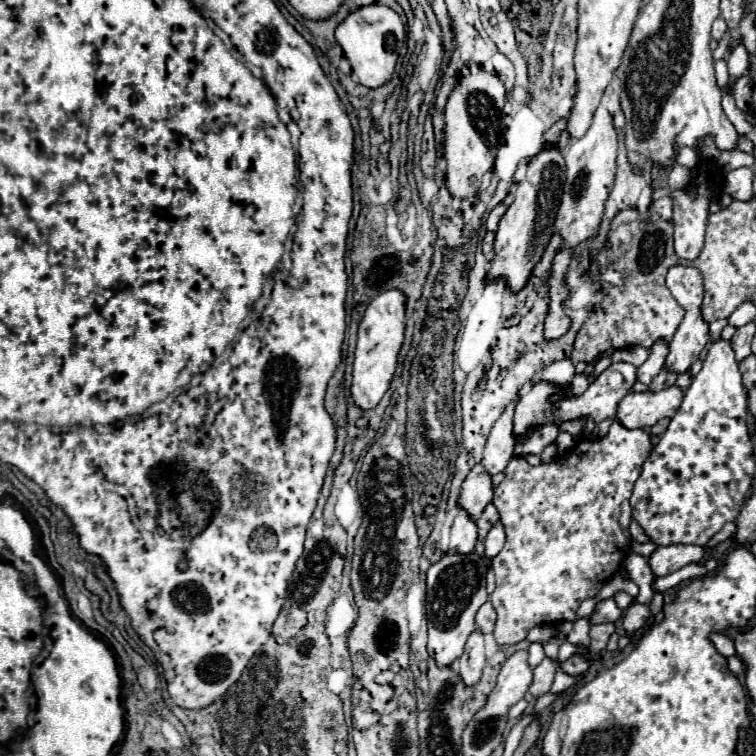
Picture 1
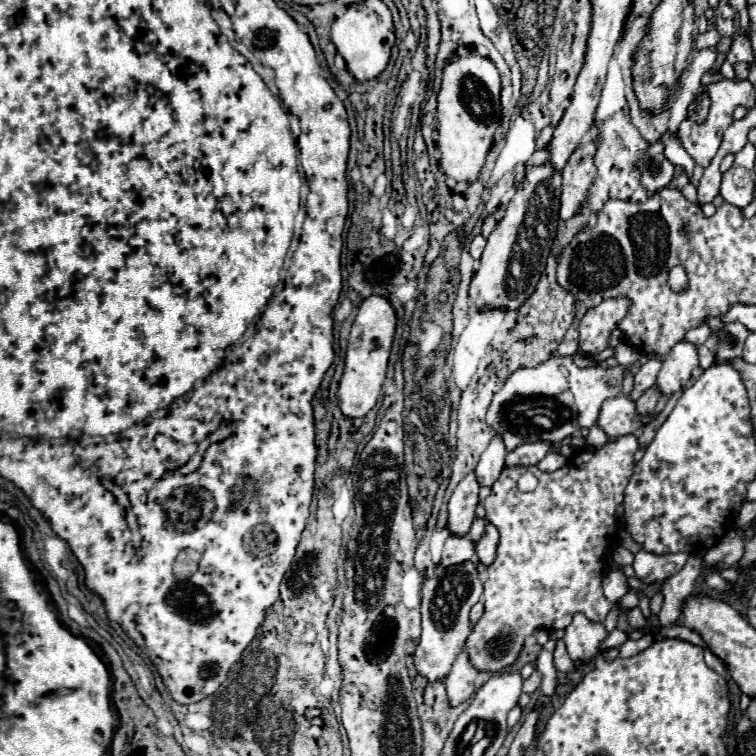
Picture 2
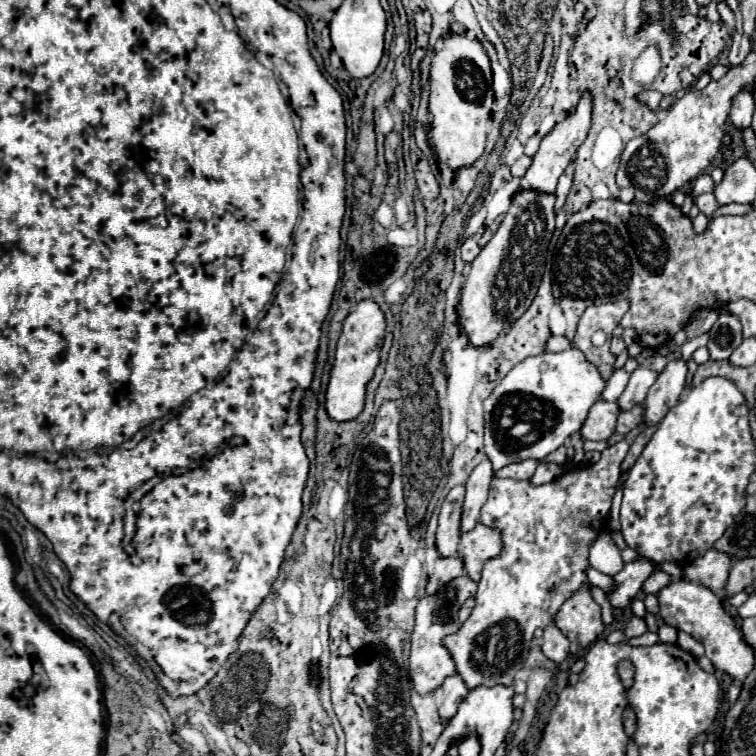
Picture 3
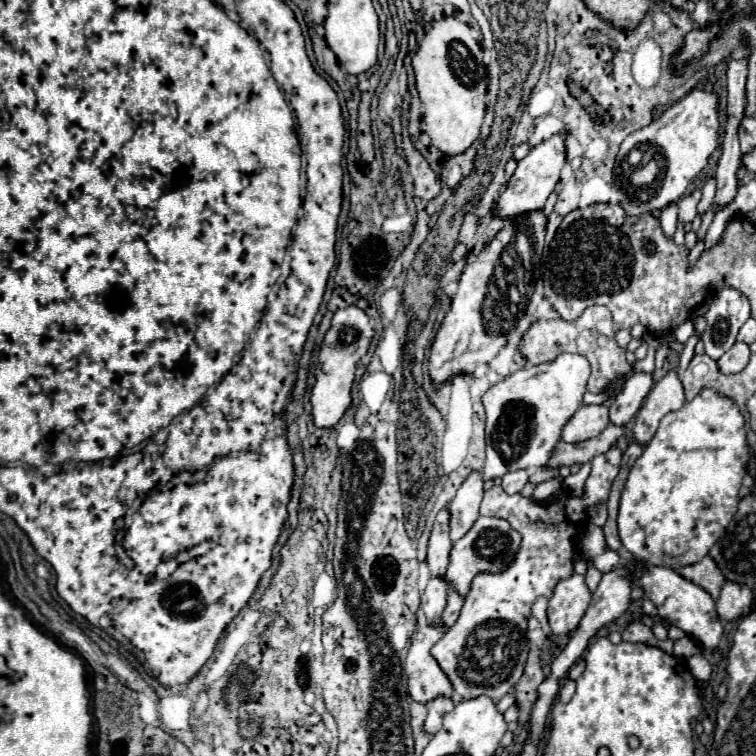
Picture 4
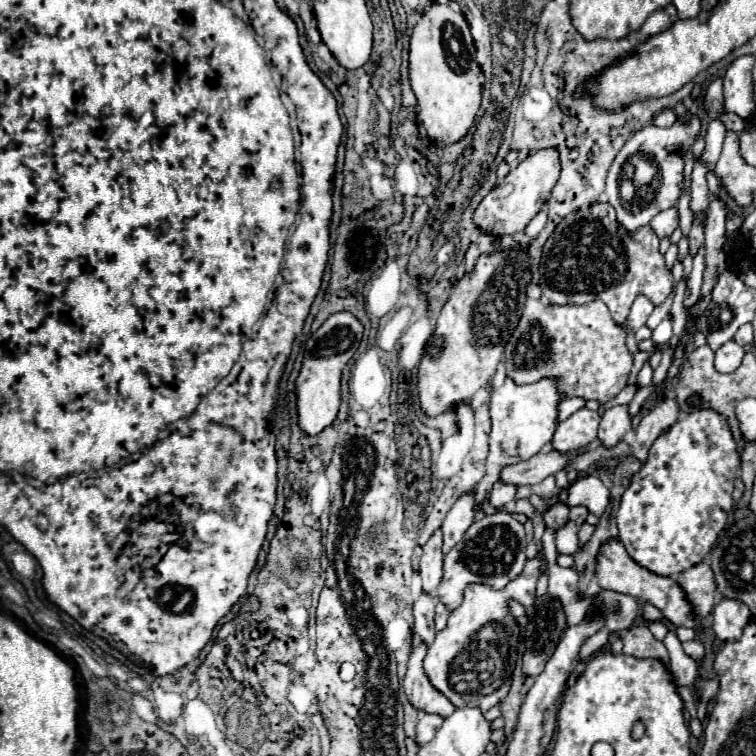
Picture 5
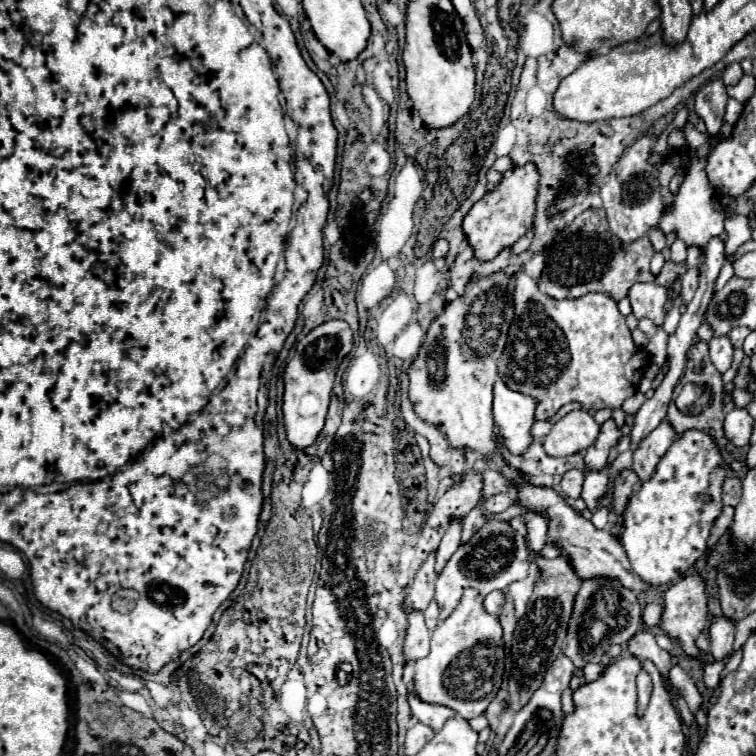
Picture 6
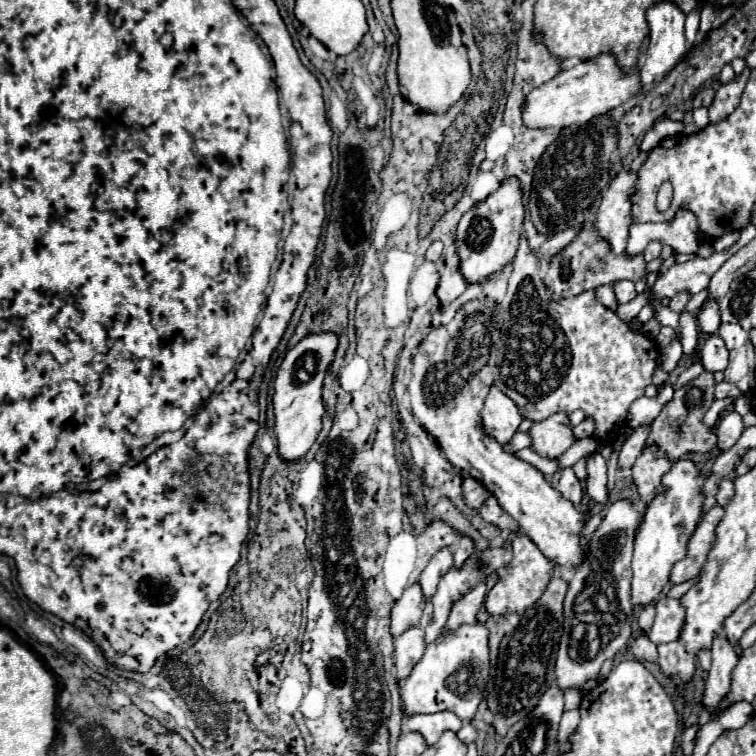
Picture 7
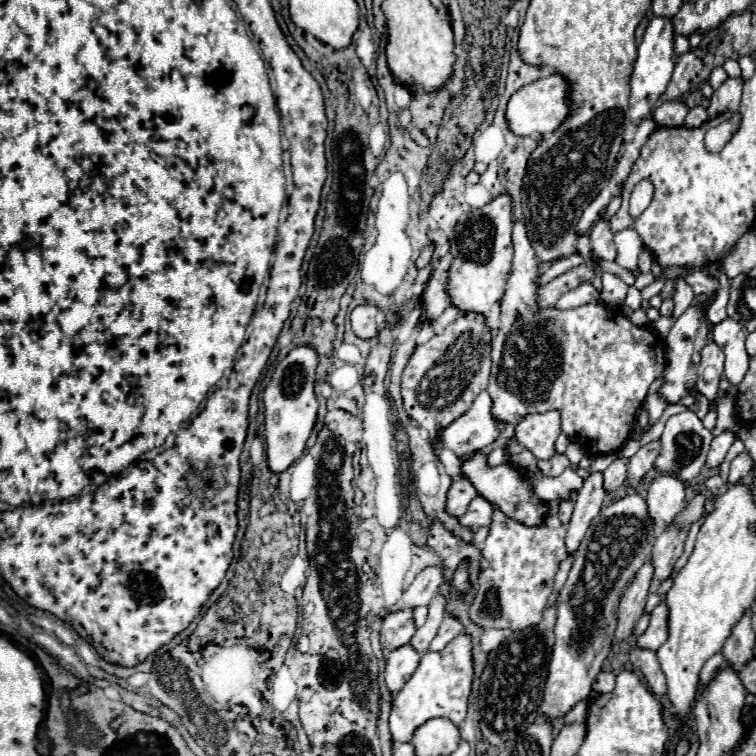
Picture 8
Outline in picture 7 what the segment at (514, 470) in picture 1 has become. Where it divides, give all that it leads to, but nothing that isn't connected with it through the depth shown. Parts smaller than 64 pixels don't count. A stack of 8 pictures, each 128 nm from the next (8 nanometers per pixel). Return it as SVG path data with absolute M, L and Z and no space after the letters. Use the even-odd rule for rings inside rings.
M476 622L442 634L436 642L426 646L422 660L416 664L410 678L400 686L402 714L414 716L448 710L460 720L472 720L488 682L488 668L488 630L484 626Z

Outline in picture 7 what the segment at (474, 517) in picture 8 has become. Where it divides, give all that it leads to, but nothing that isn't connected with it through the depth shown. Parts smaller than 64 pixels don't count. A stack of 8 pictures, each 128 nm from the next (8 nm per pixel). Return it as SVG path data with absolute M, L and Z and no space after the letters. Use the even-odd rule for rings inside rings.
M490 496L490 498L480 506L478 514L482 516L482 520L484 520L484 522L488 522L488 524L496 524L496 522L498 522L498 518L504 514L504 510L500 508L500 504L496 504L496 498L494 498L494 496Z

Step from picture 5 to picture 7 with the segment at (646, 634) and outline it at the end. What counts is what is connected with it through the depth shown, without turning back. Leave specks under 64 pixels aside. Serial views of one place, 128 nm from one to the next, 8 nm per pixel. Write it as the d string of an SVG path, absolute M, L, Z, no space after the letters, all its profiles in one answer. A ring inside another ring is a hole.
M644 634L630 642L630 650L636 656L636 660L640 660L640 662L658 662L656 644L652 644Z

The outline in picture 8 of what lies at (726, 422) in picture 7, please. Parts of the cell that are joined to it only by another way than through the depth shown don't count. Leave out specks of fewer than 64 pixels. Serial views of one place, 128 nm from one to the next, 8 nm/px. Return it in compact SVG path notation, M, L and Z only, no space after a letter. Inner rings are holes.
M722 432L720 436L716 436L712 440L712 446L710 446L710 452L708 452L708 458L706 458L708 468L718 468L724 462L728 448L734 442L734 438L736 438L734 432Z

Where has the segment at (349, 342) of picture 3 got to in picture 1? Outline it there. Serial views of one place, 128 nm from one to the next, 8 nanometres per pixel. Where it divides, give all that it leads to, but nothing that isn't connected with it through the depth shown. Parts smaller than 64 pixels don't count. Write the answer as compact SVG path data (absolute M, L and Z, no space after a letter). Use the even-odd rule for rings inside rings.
M388 290L374 296L364 310L360 328L358 328L358 342L354 352L354 372L352 372L352 400L360 410L372 410L382 396L386 394L390 380L396 370L398 352L404 340L404 318L406 318L406 296L400 290Z

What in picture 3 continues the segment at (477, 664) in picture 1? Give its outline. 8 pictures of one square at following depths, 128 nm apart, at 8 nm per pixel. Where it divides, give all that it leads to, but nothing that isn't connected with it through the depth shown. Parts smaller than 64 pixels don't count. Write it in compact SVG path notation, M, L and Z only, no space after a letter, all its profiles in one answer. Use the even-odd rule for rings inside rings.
M454 674L448 680L444 680L440 690L442 690L442 704L438 708L440 718L452 718L456 714L458 704L468 694L468 688L464 688L464 680L460 680L460 676Z

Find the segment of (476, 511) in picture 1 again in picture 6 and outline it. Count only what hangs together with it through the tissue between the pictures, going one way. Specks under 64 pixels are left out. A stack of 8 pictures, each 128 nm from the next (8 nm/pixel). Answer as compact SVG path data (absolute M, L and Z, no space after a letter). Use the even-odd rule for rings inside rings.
M430 554L428 560L422 564L418 574L414 576L412 586L406 590L406 598L402 608L404 610L420 610L424 612L428 604L434 598L434 582L436 582L436 572L434 572L434 560L436 554Z

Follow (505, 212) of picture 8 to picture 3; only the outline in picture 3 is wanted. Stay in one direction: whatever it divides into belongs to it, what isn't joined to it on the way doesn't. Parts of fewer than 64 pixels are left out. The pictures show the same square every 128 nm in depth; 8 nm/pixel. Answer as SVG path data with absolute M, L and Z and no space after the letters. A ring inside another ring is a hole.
M588 92L582 94L580 104L576 106L576 114L570 114L566 120L562 120L560 124L556 124L552 128L550 134L546 134L540 142L538 152L532 156L532 164L526 170L526 174L520 180L520 188L522 190L534 190L534 192L544 192L544 194L552 194L556 190L556 182L558 178L564 174L564 170L570 166L570 162L576 156L576 150L580 148L580 144L584 142L584 136L590 128L590 110L592 110L592 96Z

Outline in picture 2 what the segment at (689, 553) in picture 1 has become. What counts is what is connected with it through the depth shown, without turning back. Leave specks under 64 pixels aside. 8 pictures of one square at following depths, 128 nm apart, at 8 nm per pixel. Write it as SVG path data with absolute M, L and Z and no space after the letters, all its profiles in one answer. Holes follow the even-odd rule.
M638 550L634 554L634 576L646 584L650 582L662 582L666 578L670 578L672 574L680 572L682 566L686 564L688 554L686 552L676 552L676 554L668 554L668 556L656 556L644 550Z

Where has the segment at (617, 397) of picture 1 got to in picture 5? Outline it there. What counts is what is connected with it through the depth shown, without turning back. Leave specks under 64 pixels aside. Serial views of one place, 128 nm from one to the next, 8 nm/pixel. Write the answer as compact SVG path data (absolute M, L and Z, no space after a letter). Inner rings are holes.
M506 378L502 386L492 390L490 394L490 418L492 418L490 454L486 460L486 476L476 486L476 494L474 494L474 520L482 520L486 516L484 502L492 484L500 478L500 468L508 464L516 464L520 460L528 460L536 456L544 446L550 444L556 430L556 408L560 402L562 402L562 396L556 392L554 380L540 380L536 384L518 386Z

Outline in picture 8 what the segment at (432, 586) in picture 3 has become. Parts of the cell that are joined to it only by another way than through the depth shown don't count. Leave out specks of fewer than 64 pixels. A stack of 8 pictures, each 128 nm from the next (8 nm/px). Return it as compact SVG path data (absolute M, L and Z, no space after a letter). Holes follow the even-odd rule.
M404 646L398 648L396 652L386 654L384 680L392 694L402 690L402 686L410 680L410 676L418 668L418 662L420 662L420 654L412 646Z

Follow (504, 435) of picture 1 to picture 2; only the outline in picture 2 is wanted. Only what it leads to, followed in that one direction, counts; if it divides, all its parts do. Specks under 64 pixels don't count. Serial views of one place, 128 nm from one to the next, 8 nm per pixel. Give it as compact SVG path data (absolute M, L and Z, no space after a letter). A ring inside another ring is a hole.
M492 438L490 446L486 448L486 452L480 456L480 462L476 466L476 480L480 486L492 486L502 468L504 468L504 458L506 458L506 448L504 442L500 438Z

